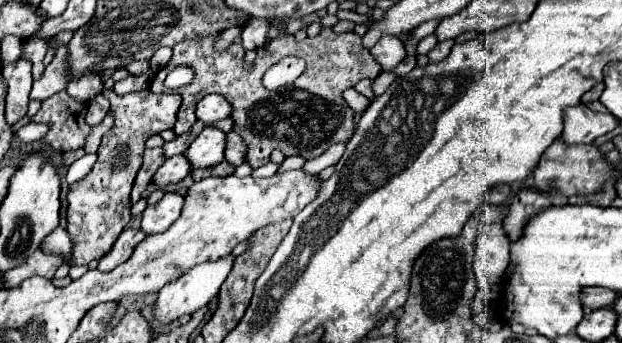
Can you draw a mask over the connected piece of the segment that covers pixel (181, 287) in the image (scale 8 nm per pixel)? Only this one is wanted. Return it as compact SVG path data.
M228 255L214 263L208 261L208 263L196 265L196 267L192 267L192 271L186 271L176 283L168 283L166 287L162 287L158 293L158 299L154 303L154 309L152 309L152 319L158 321L160 327L164 327L184 313L194 313L194 311L206 307L218 295L220 285L224 283L224 279L228 277L228 273L232 269L232 263L234 263L234 257Z

